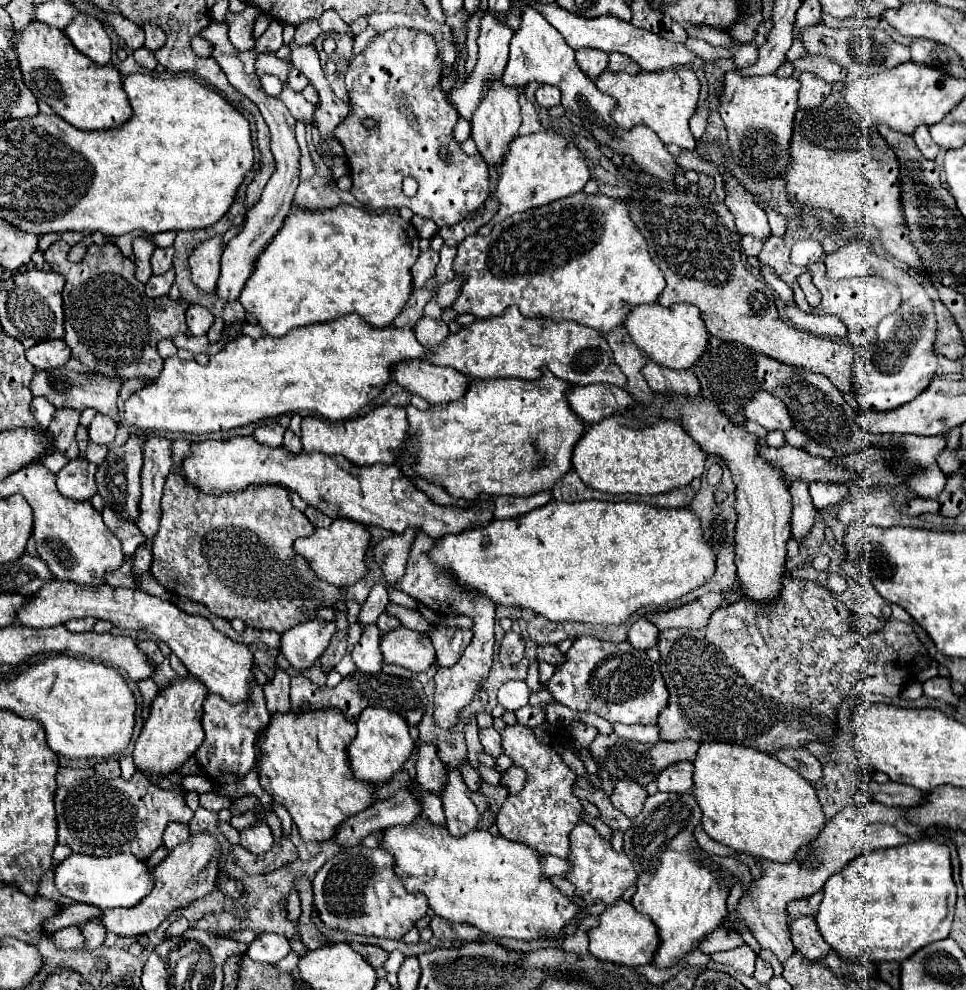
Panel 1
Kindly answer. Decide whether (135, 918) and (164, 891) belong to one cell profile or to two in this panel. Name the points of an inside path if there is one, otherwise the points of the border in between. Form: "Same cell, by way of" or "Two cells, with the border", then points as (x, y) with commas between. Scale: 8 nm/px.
Same cell, by way of (147, 902)

